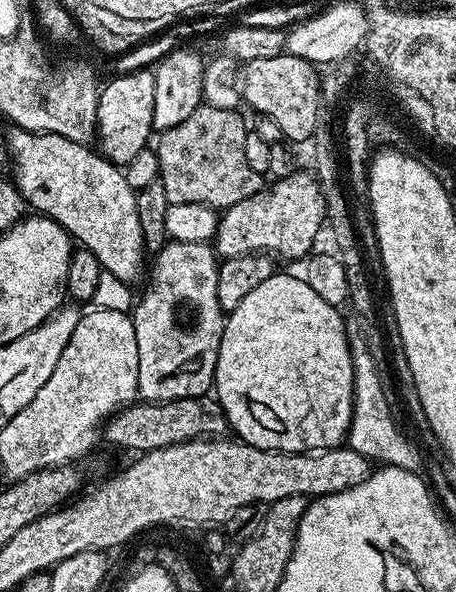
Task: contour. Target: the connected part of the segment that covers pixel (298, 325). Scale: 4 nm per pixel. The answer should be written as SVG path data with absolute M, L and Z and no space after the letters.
M276 273L268 277L268 281L260 281L236 309L226 315L226 328L220 341L218 350L218 360L214 370L213 394L218 400L218 404L224 409L229 430L241 442L252 445L256 449L265 451L283 451L284 453L296 453L297 451L319 451L329 447L341 447L347 442L350 422L353 419L353 363L350 356L349 334L346 323L342 320L343 312L337 307L328 305L324 297L319 297L312 285L308 285L305 278L294 275L282 275Z

